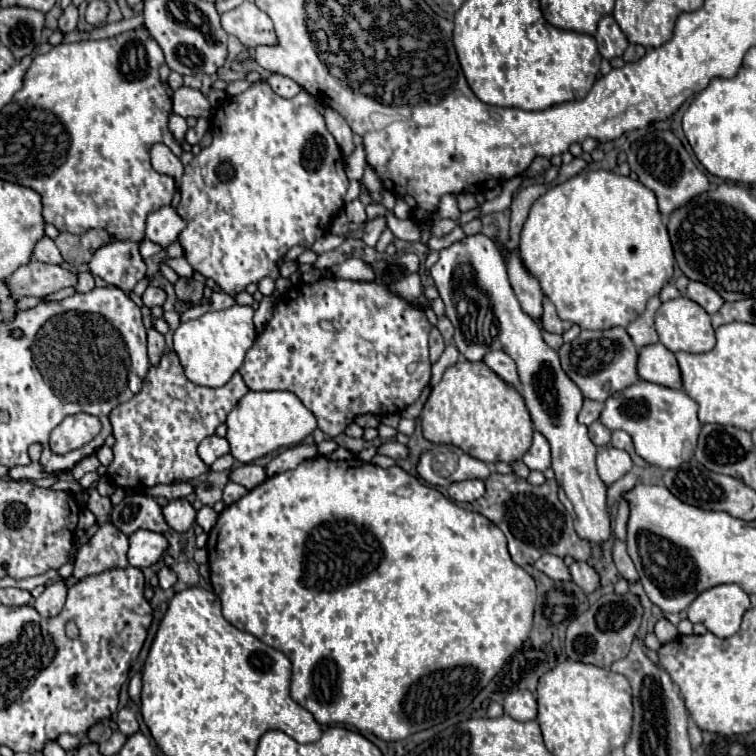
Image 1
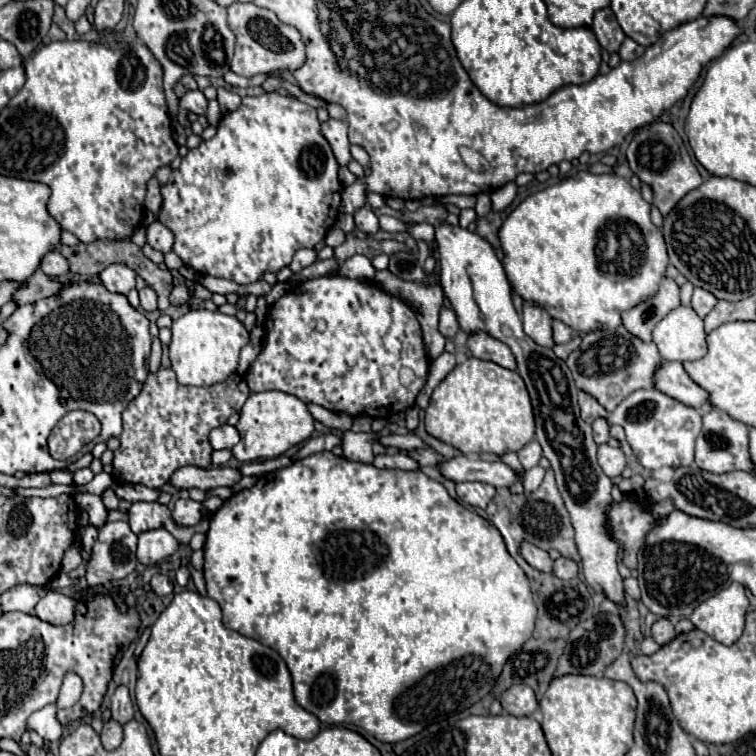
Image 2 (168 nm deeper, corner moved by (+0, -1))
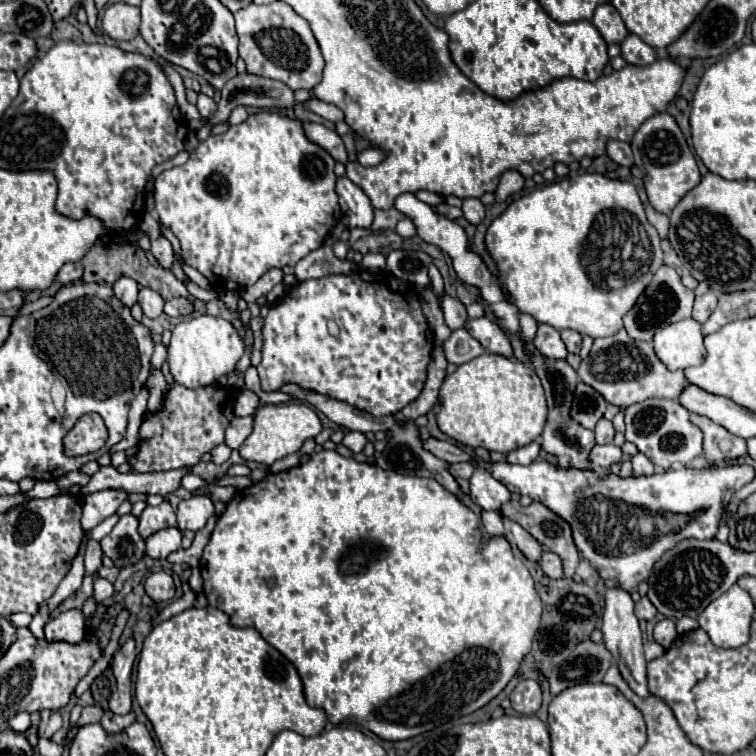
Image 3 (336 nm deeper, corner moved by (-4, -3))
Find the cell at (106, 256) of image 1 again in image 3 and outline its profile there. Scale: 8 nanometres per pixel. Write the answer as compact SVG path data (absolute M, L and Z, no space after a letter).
M121 276L113 284L113 294L129 308L137 302L137 292L139 292L139 284L133 278L127 278L127 276Z

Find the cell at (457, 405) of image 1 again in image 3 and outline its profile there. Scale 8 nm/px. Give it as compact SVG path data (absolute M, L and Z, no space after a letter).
M481 354L467 364L461 364L441 386L439 392L439 412L437 412L437 426L449 438L467 444L471 448L487 448L489 452L503 452L509 454L521 446L535 442L545 426L547 420L547 402L543 396L543 388L539 378L531 368L523 366L519 360L511 360L497 354Z

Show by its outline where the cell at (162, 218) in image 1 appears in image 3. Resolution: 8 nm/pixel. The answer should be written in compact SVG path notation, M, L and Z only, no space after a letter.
M159 236L159 238L151 240L151 252L153 252L153 256L159 260L159 264L163 268L171 268L171 264L173 264L173 248L171 248L171 242L167 238Z

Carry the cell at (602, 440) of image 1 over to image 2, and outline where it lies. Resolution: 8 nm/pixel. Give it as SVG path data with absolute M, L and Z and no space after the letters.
M597 418L593 422L593 438L597 444L605 444L609 440L609 424L605 418Z

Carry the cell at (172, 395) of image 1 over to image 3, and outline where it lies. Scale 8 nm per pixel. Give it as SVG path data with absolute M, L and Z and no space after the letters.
M173 382L167 390L163 408L153 412L153 414L147 414L141 422L137 454L127 458L127 462L131 464L131 472L137 472L137 474L143 472L145 474L145 472L163 472L163 470L173 470L173 468L195 466L205 452L211 452L211 448L215 448L217 444L223 442L225 424L231 424L231 420L235 418L235 412L233 412L235 398L237 398L237 392L231 388L201 386L201 388L189 390L189 388L183 388L181 384Z

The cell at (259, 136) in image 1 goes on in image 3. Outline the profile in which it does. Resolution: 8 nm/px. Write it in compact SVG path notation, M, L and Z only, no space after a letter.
M261 112L261 114L253 114L249 116L245 122L237 124L237 126L229 126L227 132L217 134L217 136L209 136L205 142L201 142L191 154L189 160L183 166L175 166L169 168L165 172L161 172L155 178L155 210L159 214L159 220L177 236L177 240L181 242L181 256L183 262L197 268L211 284L213 290L223 292L223 290L233 290L233 292L241 292L243 288L255 284L269 268L283 268L283 266L295 266L303 256L307 256L309 252L317 250L325 236L329 234L329 230L339 222L341 218L341 208L337 202L337 192L335 192L335 184L337 184L337 176L333 172L335 168L335 160L333 156L323 150L321 146L313 144L303 130L303 122L297 118L289 118L283 116L279 112Z

